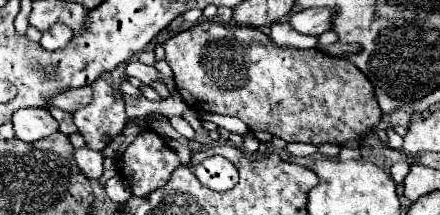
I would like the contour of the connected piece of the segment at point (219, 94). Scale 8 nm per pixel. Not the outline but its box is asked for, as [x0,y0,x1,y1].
[163,22,383,146]

